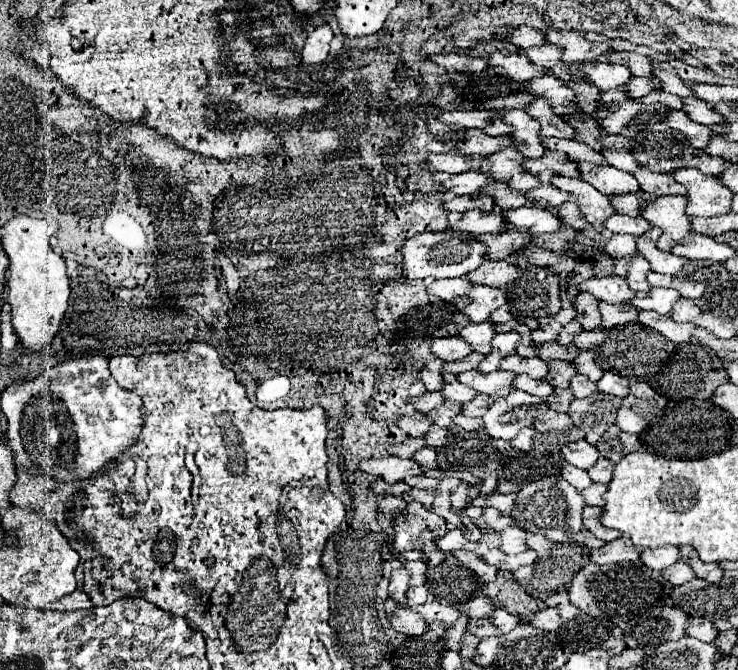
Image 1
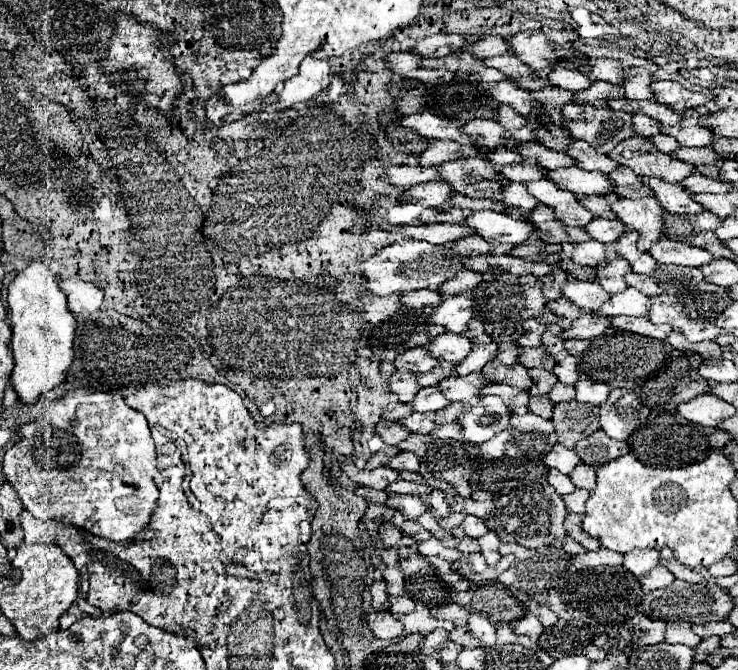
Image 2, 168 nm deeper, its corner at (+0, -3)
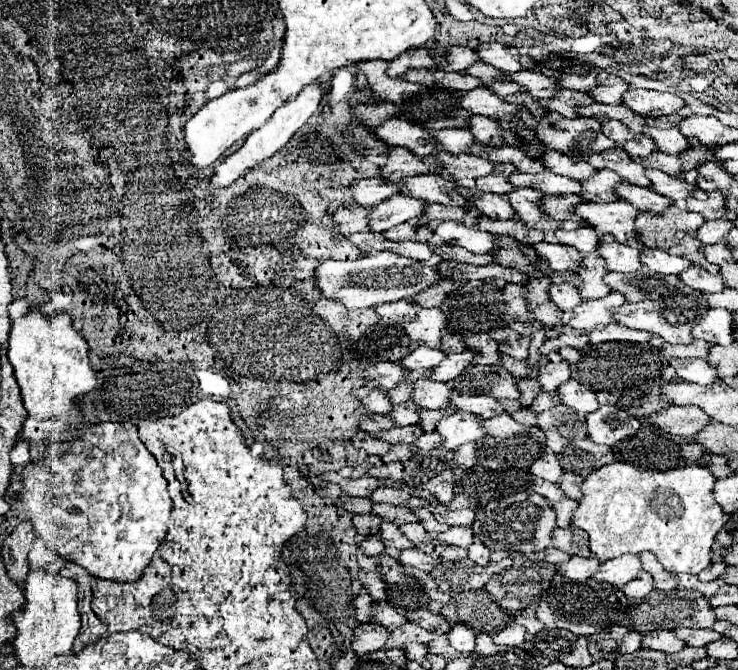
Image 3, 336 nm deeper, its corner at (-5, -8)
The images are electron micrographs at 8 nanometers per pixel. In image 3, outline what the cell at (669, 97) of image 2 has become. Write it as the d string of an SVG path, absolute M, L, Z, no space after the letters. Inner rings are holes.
M629 89L621 97L623 105L643 117L663 117L677 113L685 103L673 93L659 93L649 89Z

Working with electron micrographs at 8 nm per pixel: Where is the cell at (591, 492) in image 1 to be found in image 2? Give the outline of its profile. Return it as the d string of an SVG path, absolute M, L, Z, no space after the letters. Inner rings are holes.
M580 488L580 490L576 490L576 492L568 494L568 496L564 496L564 502L566 502L566 506L568 506L570 512L584 514L584 510L586 510L586 500L588 500L588 498L590 498L590 492Z

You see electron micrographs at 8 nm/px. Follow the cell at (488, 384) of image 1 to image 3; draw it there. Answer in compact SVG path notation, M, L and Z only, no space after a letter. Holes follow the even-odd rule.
M429 379L413 381L411 401L425 409L445 409L449 405L453 389L447 383L433 383Z

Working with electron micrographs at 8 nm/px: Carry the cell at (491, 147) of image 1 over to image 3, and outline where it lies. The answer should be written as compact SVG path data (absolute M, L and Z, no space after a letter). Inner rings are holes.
M393 147L391 153L387 155L387 165L385 165L381 177L389 179L389 181L401 181L411 175L431 173L431 169L433 167L423 163L423 159L413 155L411 151L401 151L401 147Z

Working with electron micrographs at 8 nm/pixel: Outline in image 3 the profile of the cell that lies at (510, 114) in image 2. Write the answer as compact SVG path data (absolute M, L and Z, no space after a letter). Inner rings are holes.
M473 115L467 121L467 129L473 133L473 141L481 145L501 145L501 133L497 131L495 119Z

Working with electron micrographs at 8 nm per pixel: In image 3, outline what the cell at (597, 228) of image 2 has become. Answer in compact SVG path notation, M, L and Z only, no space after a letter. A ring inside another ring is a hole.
M579 227L579 229L573 229L573 231L557 229L555 237L557 237L557 243L571 245L579 253L591 253L591 251L597 249L597 233L593 233L589 227Z

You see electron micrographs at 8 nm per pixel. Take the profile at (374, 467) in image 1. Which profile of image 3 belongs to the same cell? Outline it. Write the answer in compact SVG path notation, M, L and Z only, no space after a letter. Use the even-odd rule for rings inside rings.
M329 473L325 475L325 481L337 483L341 487L341 493L347 497L369 497L379 485L379 479L367 475L359 479L349 479L349 477L339 477L337 473Z

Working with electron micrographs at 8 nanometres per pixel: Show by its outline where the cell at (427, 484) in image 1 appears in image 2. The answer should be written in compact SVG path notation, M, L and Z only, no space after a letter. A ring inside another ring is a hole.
M398 480L396 484L388 486L386 492L392 492L392 494L418 494L418 486L414 482L408 482L408 480Z

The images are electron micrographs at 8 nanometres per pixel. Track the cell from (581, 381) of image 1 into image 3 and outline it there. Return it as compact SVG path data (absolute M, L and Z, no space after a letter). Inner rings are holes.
M541 393L541 395L535 397L535 401L529 405L529 409L531 409L533 413L541 413L541 411L545 411L545 409L555 407L557 403L559 403L559 395L555 395L555 393Z

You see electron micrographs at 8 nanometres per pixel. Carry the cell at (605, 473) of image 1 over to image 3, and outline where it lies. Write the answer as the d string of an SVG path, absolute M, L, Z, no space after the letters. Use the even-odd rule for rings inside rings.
M565 473L565 477L561 477L561 481L557 483L561 487L561 491L569 497L569 499L581 499L581 477L579 475L573 475L573 473Z

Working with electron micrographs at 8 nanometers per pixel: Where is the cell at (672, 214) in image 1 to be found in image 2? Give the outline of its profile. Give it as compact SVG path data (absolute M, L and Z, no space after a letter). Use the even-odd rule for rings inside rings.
M640 198L640 200L618 200L612 204L616 216L628 226L640 232L638 248L648 252L654 242L658 242L664 234L664 218L666 210L656 198Z

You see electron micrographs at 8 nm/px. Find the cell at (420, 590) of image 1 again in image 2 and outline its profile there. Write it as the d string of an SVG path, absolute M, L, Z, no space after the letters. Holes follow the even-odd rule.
M402 594L402 596L390 596L390 608L388 610L392 614L396 614L396 616L410 614L410 612L414 612L414 608L416 608L416 604L414 604L414 600L410 596L406 596L406 594Z

